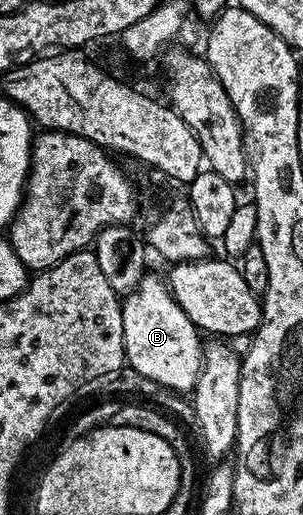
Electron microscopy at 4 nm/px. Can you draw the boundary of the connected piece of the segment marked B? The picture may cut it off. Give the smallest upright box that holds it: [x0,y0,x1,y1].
[122,273,204,393]

